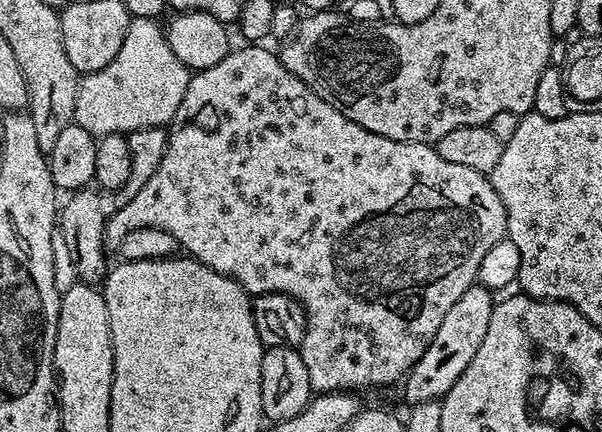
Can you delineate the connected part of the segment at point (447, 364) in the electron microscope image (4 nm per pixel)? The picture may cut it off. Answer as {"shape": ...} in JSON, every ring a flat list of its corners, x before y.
{"shape":[[473,286,450,306,446,318,442,318,442,326,438,326,438,334,434,334,434,342,426,346,426,354,414,362,414,366,402,381,404,396,409,405,421,404,427,400,440,400,458,382,462,370,470,366,470,358,478,354,478,346,482,346,482,338,486,338,486,330,490,326,490,314,494,307,493,293,487,288]]}

